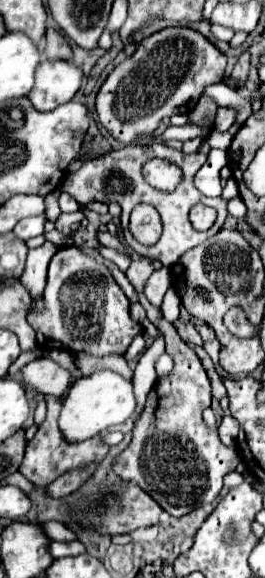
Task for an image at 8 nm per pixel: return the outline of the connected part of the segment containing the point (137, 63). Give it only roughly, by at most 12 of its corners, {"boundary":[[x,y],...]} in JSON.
{"boundary":[[161,29],[107,75],[95,111],[113,139],[191,113],[227,57]]}

